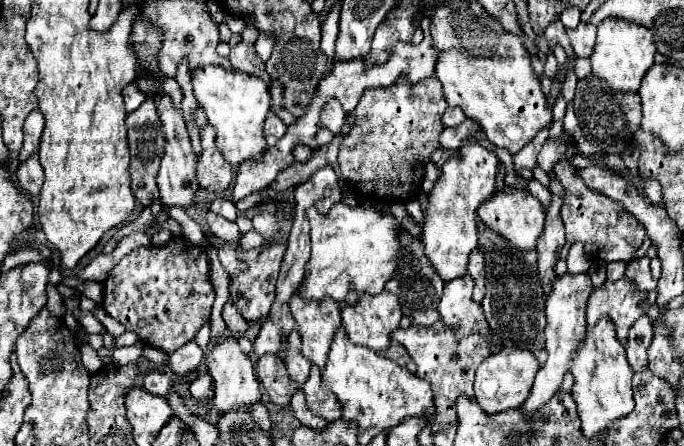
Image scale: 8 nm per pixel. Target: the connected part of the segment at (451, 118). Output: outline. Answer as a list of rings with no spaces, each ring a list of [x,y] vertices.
[[[449,107],[449,109],[445,111],[445,115],[443,115],[443,125],[445,125],[445,127],[457,127],[457,125],[461,125],[463,121],[465,121],[465,113],[463,113],[461,109]]]

